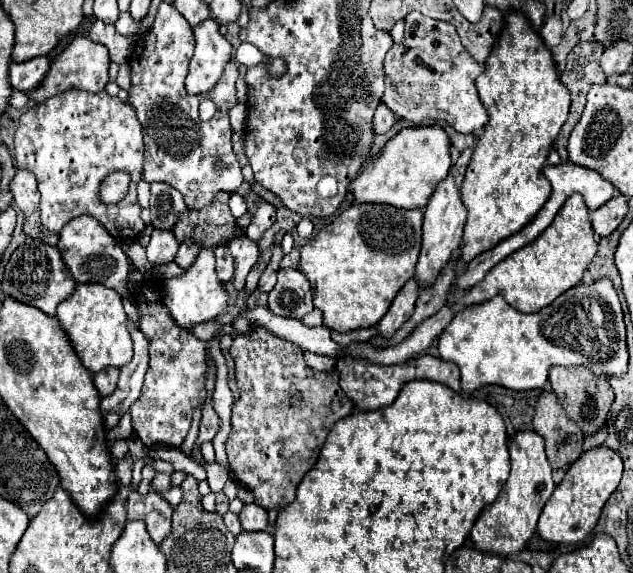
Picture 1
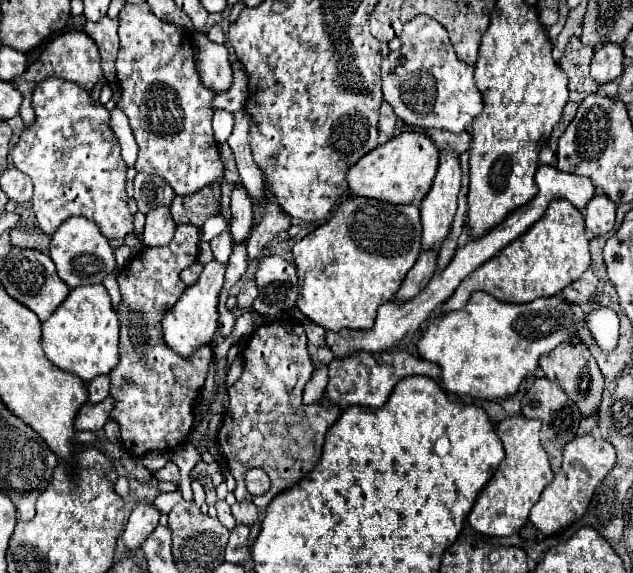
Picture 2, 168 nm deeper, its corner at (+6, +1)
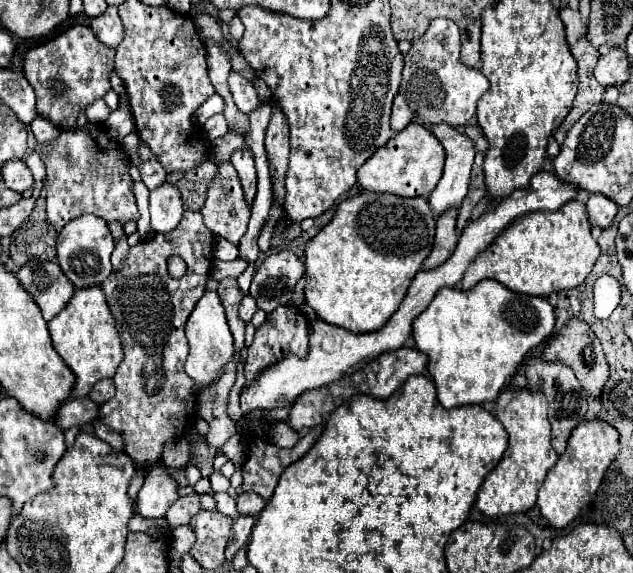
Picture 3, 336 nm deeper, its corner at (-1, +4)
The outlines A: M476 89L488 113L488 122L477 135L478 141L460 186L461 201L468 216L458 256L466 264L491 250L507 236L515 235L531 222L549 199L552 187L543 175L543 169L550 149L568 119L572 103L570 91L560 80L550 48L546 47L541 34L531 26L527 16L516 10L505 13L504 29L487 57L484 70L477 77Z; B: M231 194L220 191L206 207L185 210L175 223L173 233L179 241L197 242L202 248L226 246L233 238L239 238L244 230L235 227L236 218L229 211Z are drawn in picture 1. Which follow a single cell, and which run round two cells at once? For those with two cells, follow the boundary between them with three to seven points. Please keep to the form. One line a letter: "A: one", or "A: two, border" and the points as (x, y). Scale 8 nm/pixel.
A: one
B: one

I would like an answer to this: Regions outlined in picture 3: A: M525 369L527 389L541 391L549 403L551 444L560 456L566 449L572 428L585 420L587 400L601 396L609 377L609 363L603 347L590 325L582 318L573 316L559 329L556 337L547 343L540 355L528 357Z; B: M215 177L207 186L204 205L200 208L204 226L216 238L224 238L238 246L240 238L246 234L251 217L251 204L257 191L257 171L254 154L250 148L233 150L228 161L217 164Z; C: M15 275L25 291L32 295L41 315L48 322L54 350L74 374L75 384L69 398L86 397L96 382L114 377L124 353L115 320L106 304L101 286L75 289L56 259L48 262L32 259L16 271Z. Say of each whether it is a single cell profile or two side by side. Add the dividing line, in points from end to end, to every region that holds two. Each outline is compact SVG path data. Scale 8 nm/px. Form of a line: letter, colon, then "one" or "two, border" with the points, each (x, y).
A: two, border (539, 355), (548, 360), (564, 362), (574, 372), (579, 383), (590, 396)
B: two, border (229, 160), (238, 175), (244, 198), (250, 204)
C: two, border (75, 289), (65, 305), (49, 322)

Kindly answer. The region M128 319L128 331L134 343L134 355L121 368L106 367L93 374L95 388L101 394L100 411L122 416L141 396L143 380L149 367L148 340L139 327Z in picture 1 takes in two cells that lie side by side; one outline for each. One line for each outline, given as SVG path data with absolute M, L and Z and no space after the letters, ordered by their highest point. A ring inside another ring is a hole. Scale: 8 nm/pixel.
M128 319L128 331L134 343L134 355L126 365L120 368L118 385L111 395L102 397L100 411L104 413L117 413L122 416L129 412L129 409L136 399L141 396L143 380L149 367L148 340L142 335L139 327Z
M106 367L99 371L99 373L93 374L93 381L95 388L101 394L101 397L107 397L115 391L120 375L120 368Z

